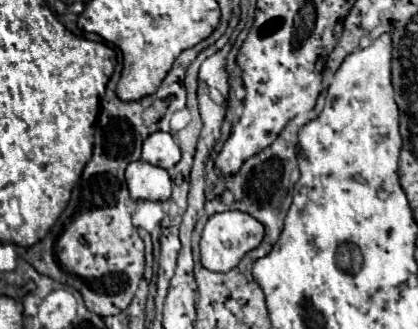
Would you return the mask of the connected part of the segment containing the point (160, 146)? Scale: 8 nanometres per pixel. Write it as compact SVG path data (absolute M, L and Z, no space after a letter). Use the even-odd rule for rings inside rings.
M156 131L144 141L142 159L156 165L156 167L172 169L180 159L180 147L176 145L176 141L170 133Z

